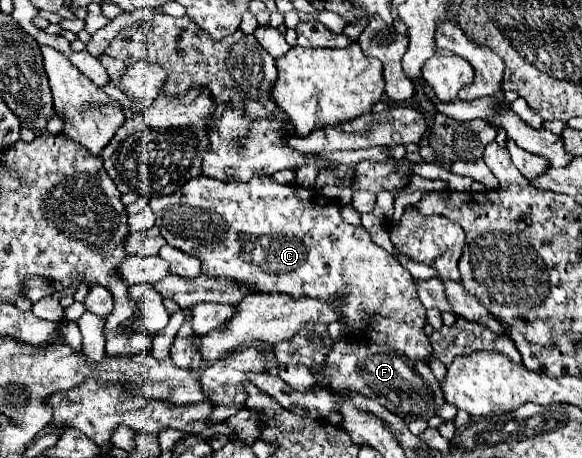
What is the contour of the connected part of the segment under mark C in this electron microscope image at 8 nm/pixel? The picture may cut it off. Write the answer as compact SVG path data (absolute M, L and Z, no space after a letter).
M198 176L198 178L188 180L188 184L184 184L180 190L176 190L172 196L150 198L150 208L156 216L156 226L160 228L164 240L178 250L196 256L202 262L202 274L232 276L232 280L248 280L248 284L256 284L256 288L260 288L260 294L262 292L284 292L284 294L292 296L294 300L296 300L296 296L312 296L316 300L342 300L342 310L340 312L344 312L344 316L340 318L340 324L344 326L344 330L350 330L350 322L346 318L350 312L368 312L366 328L370 328L370 338L374 338L376 344L388 344L390 348L400 350L402 354L406 354L410 360L426 360L432 354L432 346L428 342L428 336L424 334L426 310L416 296L416 284L414 284L414 278L410 276L410 272L404 270L400 266L400 262L390 252L380 248L362 226L346 224L340 216L340 206L334 204L330 198L318 194L316 190L278 184L272 176L258 176L258 178L252 178L250 182L224 182L224 180L212 180L210 176Z

